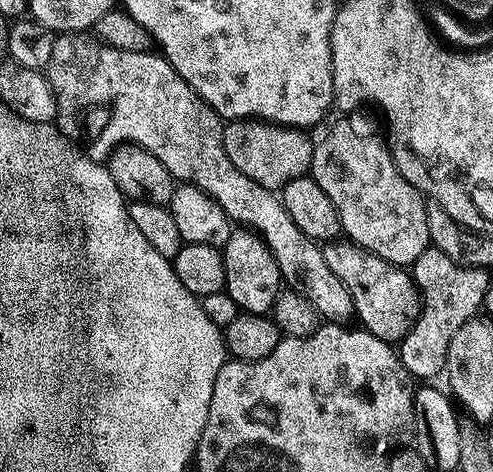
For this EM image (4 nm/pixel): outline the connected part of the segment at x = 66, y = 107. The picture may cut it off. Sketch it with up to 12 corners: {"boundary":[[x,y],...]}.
{"boundary":[[54,38],[55,124],[98,161],[159,157],[259,232],[325,323],[347,285],[274,192],[239,173],[225,123],[160,53]]}

